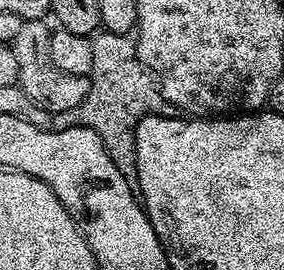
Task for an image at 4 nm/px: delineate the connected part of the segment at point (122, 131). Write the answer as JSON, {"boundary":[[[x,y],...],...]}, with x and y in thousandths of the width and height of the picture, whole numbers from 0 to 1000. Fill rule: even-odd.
{"boundary":[[[356,115],[324,141],[324,159],[327,244],[310,281],[320,337],[306,337],[306,367],[292,367],[278,396],[187,422],[187,474],[282,470],[335,485],[335,500],[363,515],[363,544],[377,544],[377,574],[391,574],[391,604],[419,619],[419,648],[433,648],[433,663],[447,663],[454,685],[479,689],[475,485],[482,463],[525,419],[592,422],[602,393],[570,352],[539,274],[482,211],[479,133]]]}

